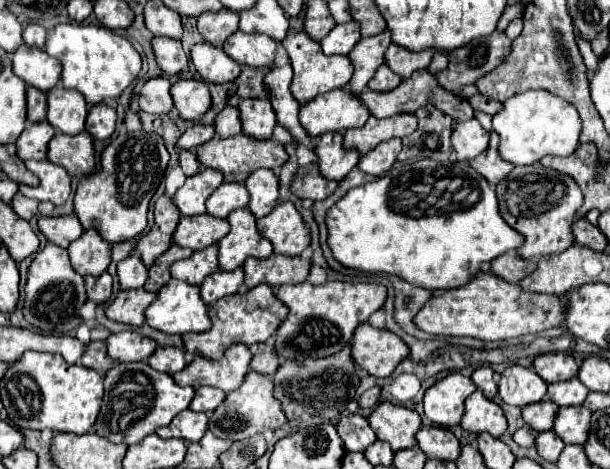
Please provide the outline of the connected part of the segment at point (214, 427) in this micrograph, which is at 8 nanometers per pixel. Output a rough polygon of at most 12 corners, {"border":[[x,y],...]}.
{"border":[[249,371],[209,431],[241,441],[287,423],[273,381]]}

